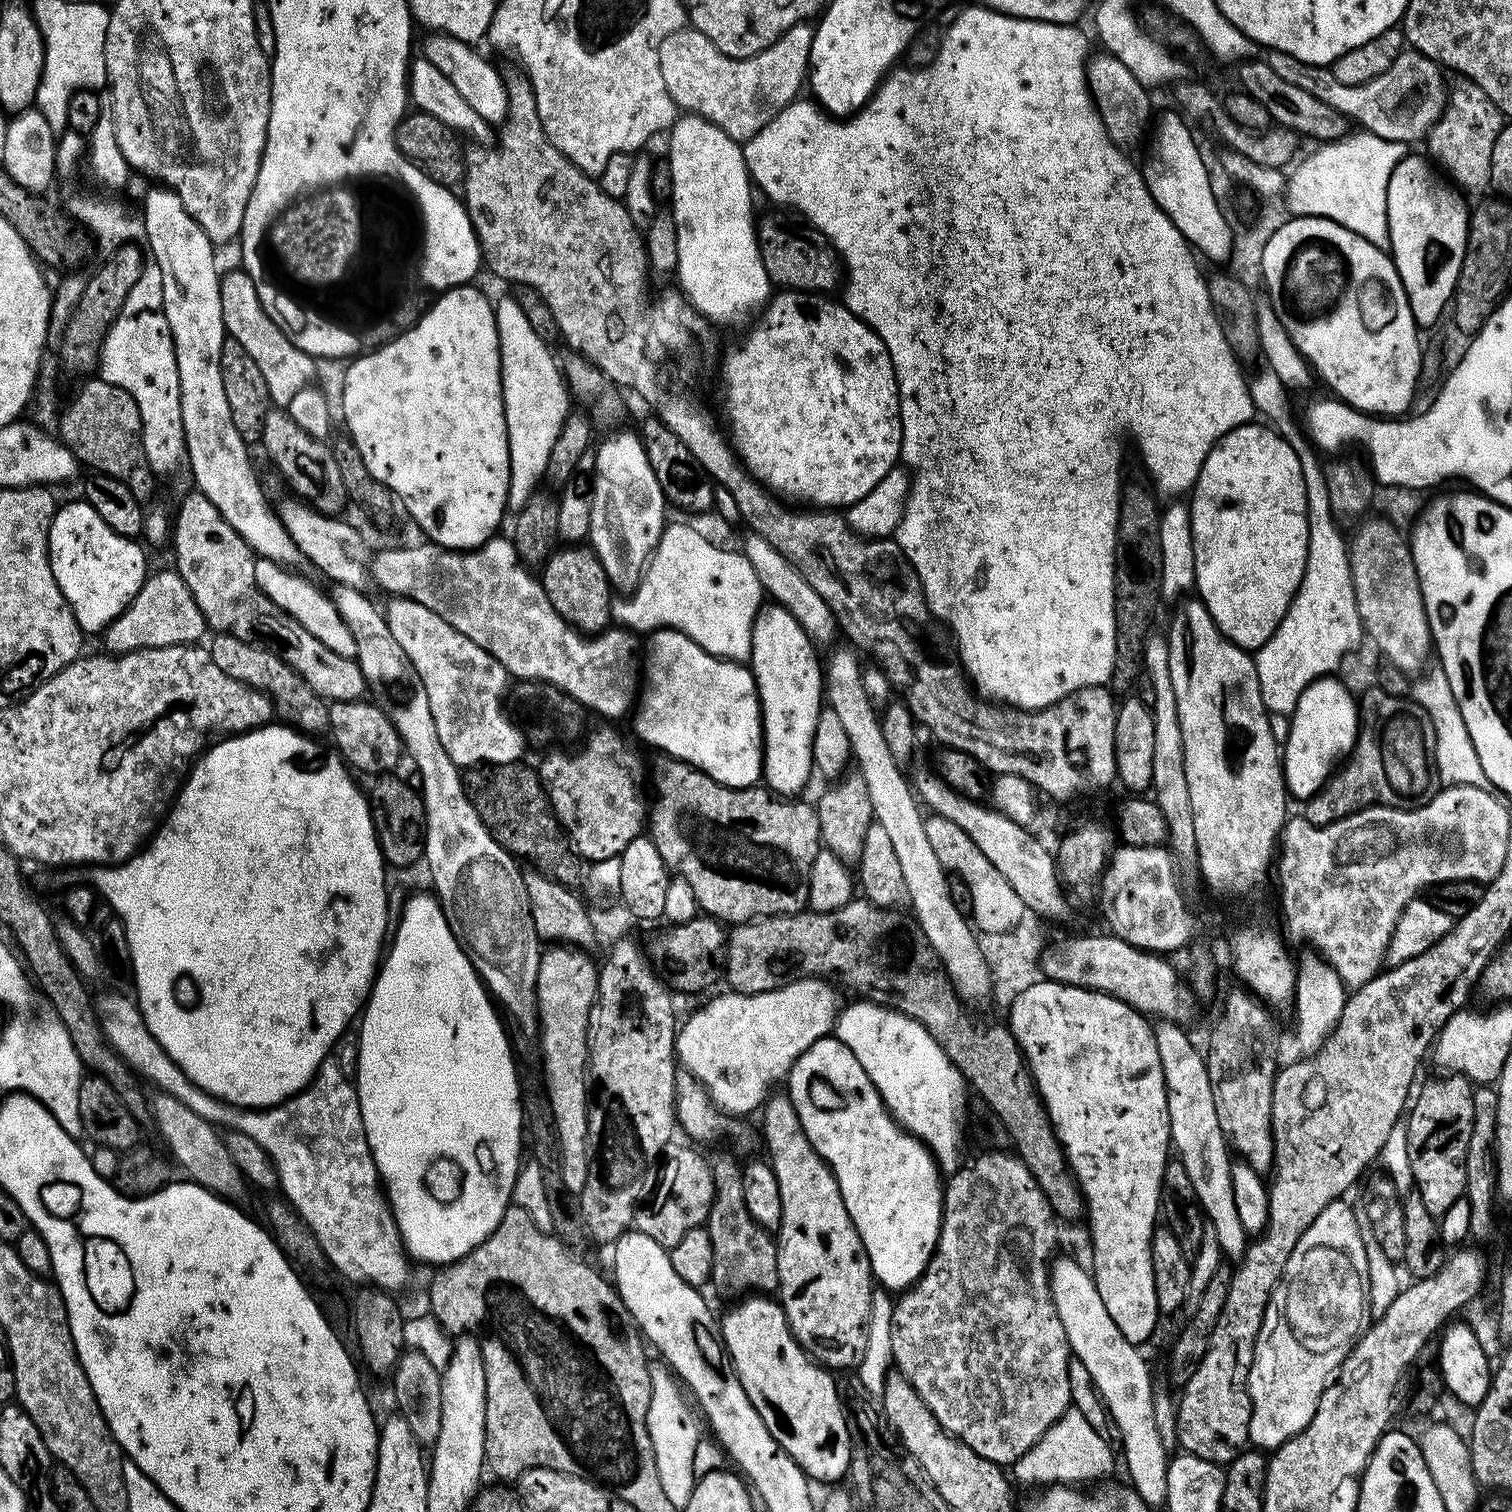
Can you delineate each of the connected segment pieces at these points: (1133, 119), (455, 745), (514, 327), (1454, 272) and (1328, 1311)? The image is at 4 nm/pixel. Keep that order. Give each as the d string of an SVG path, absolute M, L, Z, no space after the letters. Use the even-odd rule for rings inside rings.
M1093 55L1087 61L1088 91L1092 93L1096 111L1099 112L1104 129L1108 132L1108 139L1117 146L1132 144L1143 132L1145 135L1150 124L1148 111L1151 110L1152 104L1148 101L1149 89L1140 85L1134 74L1114 55L1101 55Z
M407 598L389 601L386 619L390 634L406 650L406 658L410 658L426 690L442 750L450 754L457 766L517 763L523 757L524 736L504 713L503 696L510 683L508 671L478 642L470 642L466 634L458 634L450 622L438 618L434 610L426 610L426 606Z
M511 298L496 300L496 329L500 339L500 381L502 382L502 402L504 403L504 417L508 431L508 449L510 450L510 486L508 487L508 508L519 510L526 506L526 502L537 491L536 484L545 475L550 452L558 441L564 419L570 413L570 393L564 383L561 365L552 357L550 344L534 332L529 319L523 313L521 306Z
M1412 154L1404 155L1394 166L1388 183L1390 255L1406 290L1410 314L1414 314L1414 322L1420 330L1436 328L1442 306L1452 302L1466 254L1470 215L1469 205L1464 205L1465 197L1425 160Z
M1343 1199L1335 1200L1330 1206L1326 1206L1326 1210L1322 1210L1322 1214L1318 1214L1318 1218L1314 1218L1314 1222L1302 1234L1302 1238L1298 1238L1298 1242L1294 1246L1294 1250L1290 1254L1290 1258L1284 1267L1284 1273L1280 1279L1280 1285L1272 1292L1270 1302L1266 1306L1266 1314L1264 1321L1260 1327L1260 1333L1256 1339L1256 1349L1254 1350L1254 1358L1250 1366L1250 1374L1248 1375L1248 1393L1250 1394L1250 1402L1252 1403L1252 1413L1250 1414L1250 1426L1248 1427L1248 1439L1257 1449L1275 1450L1290 1438L1294 1438L1294 1434L1298 1434L1308 1425L1310 1418L1314 1418L1314 1410L1318 1410L1318 1402L1322 1398L1325 1388L1328 1387L1330 1381L1337 1375L1340 1365L1348 1356L1353 1345L1361 1335L1362 1329L1366 1324L1366 1280L1362 1275L1358 1266L1366 1264L1366 1246L1363 1242L1363 1231L1357 1223L1357 1213L1351 1212L1344 1205Z

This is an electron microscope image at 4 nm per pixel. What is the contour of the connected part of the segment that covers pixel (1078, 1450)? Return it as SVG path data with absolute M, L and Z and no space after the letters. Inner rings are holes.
M1069 1407L1048 1427L1046 1434L1011 1465L1010 1472L1024 1484L1044 1484L1042 1486L1081 1486L1087 1480L1096 1480L1112 1468L1113 1445L1102 1442L1097 1432L1078 1414L1078 1410Z

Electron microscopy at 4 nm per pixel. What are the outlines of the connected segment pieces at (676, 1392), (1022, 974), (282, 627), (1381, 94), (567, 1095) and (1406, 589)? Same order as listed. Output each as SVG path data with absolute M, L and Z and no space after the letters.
M660 1362L653 1363L648 1373L652 1383L652 1397L648 1407L648 1433L654 1446L658 1478L662 1478L662 1490L666 1490L671 1504L677 1510L683 1510L690 1502L690 1494L698 1479L696 1451L700 1448L700 1428L696 1425L687 1402L684 1401L685 1393L674 1379L673 1373Z
M1024 906L1018 924L1008 932L986 933L979 931L976 935L978 950L992 974L992 1002L1002 1012L1012 1007L1015 998L1044 979L1040 966L1040 956L1046 944L1042 930L1043 919L1032 908Z
M192 490L181 502L180 509L174 512L170 544L176 547L174 571L186 582L198 610L202 610L205 625L213 633L233 635L251 644L254 640L252 628L256 628L256 640L285 660L324 701L359 700L365 695L364 691L369 691L370 685L353 657L334 654L330 646L322 646L314 634L307 632L291 616L276 610L263 612L258 605L252 604L258 597L254 578L257 557L236 533L234 526L218 514L218 506L214 506L214 502L207 500L199 490Z
M1415 50L1401 52L1394 66L1386 70L1386 74L1378 74L1374 82L1362 82L1362 86L1345 86L1338 82L1338 78L1334 78L1331 67L1298 62L1298 58L1285 52L1269 51L1266 61L1270 69L1286 82L1292 82L1299 89L1316 95L1322 102L1326 102L1326 105L1348 117L1349 121L1356 123L1357 120L1363 131L1405 146L1411 146L1415 140L1423 141L1432 131L1432 125L1444 113L1445 73L1436 61Z
M548 946L541 951L540 954L540 965L538 966L538 982L536 983L536 1014L540 1017L540 1031L538 1033L538 1041L540 1040L540 1056L544 1059L544 1088L548 1091L548 1100L546 1096L546 1104L550 1109L550 1123L554 1129L554 1144L557 1144L560 1147L560 1180L564 1183L564 1188L572 1194L579 1194L582 1190L582 1186L586 1186L586 1174L588 1173L588 1105L590 1103L590 1073L588 1071L588 1019L590 1018L590 1010L592 1009L592 1003L596 997L596 981L598 973L598 964L597 961L592 961L588 957L589 953L587 951L581 950L575 946Z
M1388 518L1363 519L1348 542L1348 561L1351 564L1352 586L1355 590L1356 606L1359 610L1361 627L1370 636L1377 648L1385 655L1387 663L1398 667L1409 676L1419 675L1431 655L1432 643L1428 616L1425 614L1424 595L1417 578L1411 545L1400 534L1401 529Z

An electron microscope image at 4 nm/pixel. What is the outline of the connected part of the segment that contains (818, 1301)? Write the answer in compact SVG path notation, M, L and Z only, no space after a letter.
M769 1095L762 1105L764 1140L768 1143L767 1163L778 1178L778 1194L782 1194L782 1222L775 1233L778 1254L778 1303L783 1308L792 1337L817 1364L829 1369L856 1370L866 1352L871 1302L874 1299L874 1277L862 1238L842 1202L836 1175L821 1160L802 1130L802 1122L787 1095Z

